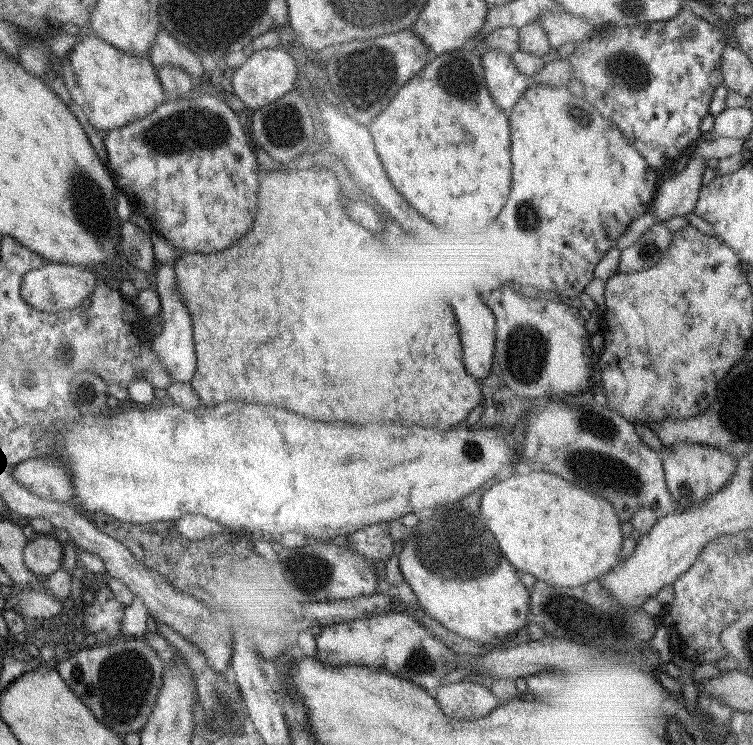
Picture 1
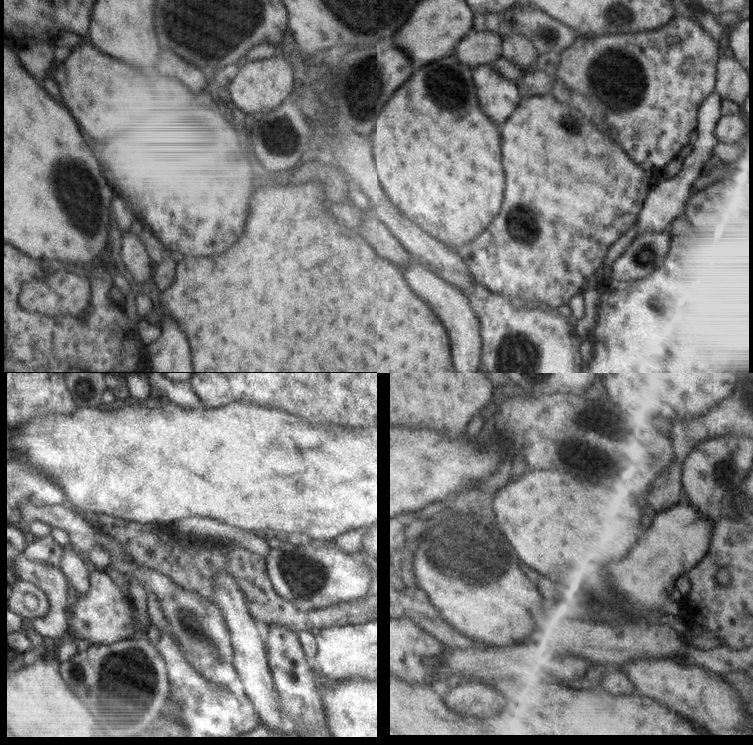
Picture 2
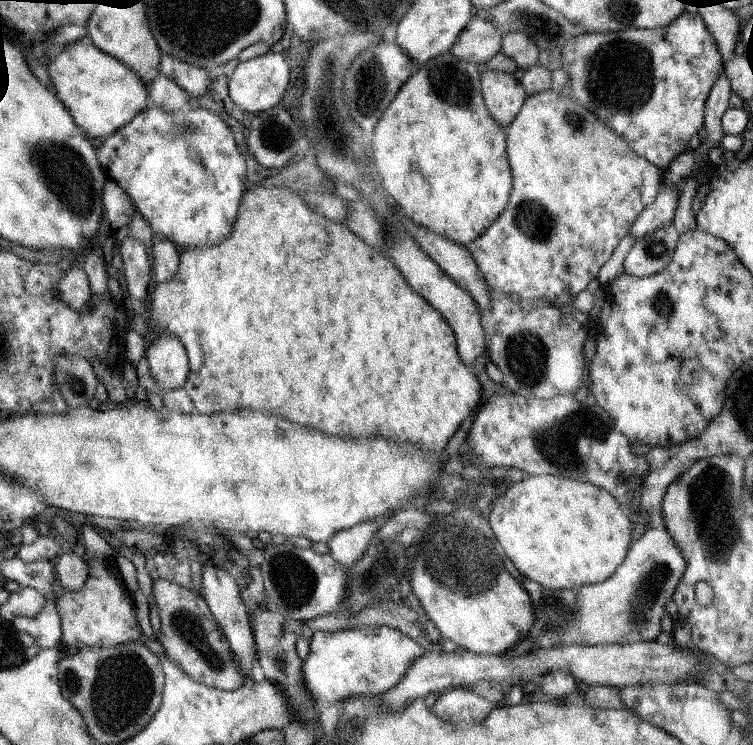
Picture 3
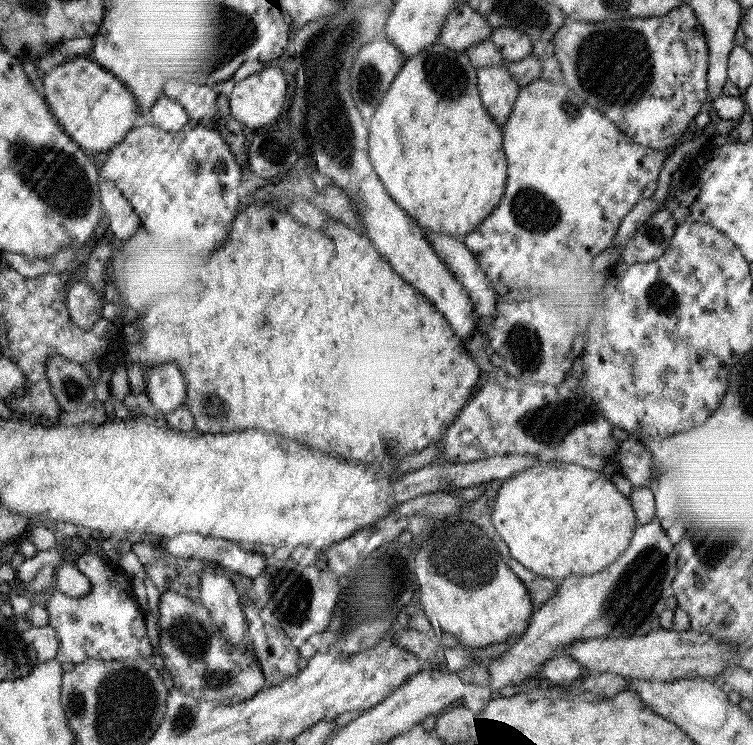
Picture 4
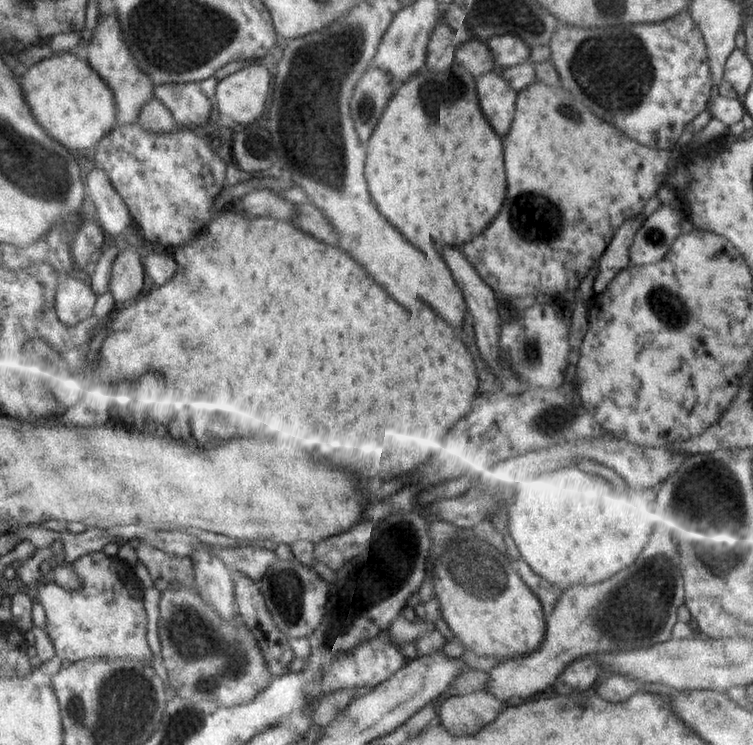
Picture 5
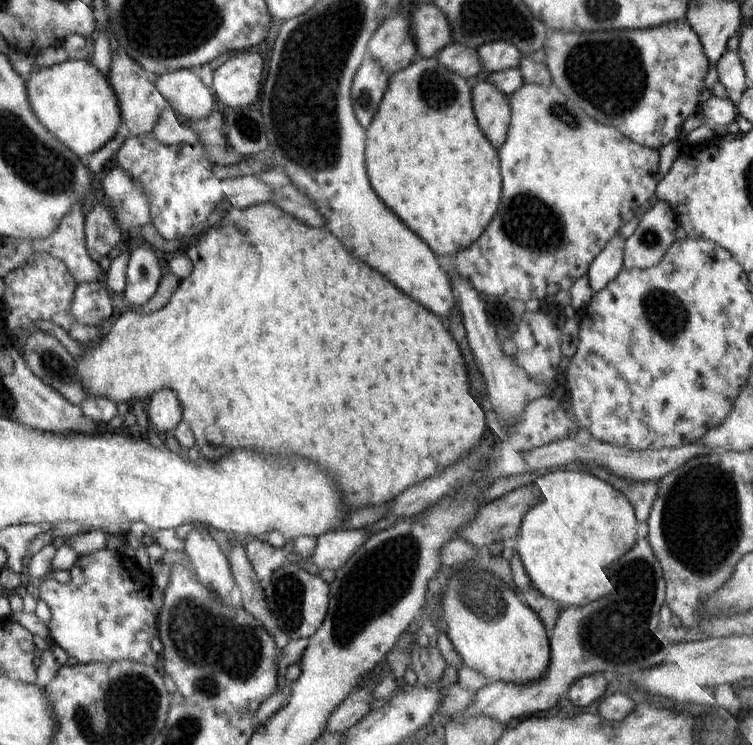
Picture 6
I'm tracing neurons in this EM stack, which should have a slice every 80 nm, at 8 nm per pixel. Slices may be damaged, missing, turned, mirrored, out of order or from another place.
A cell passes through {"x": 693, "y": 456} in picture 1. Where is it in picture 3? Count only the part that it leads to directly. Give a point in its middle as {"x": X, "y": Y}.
{"x": 704, "y": 509}

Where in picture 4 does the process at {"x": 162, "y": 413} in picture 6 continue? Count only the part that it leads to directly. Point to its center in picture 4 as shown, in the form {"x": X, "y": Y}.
{"x": 165, "y": 385}

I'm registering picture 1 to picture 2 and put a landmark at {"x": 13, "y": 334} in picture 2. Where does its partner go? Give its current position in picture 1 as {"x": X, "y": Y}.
{"x": 13, "y": 328}

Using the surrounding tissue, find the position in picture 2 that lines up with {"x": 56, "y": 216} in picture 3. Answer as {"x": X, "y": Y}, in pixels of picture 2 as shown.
{"x": 56, "y": 222}

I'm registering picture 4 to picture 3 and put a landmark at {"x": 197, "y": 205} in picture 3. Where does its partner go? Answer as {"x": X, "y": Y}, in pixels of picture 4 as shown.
{"x": 200, "y": 218}

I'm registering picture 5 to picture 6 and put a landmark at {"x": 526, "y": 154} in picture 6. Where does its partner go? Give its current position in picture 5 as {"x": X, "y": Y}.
{"x": 531, "y": 153}

